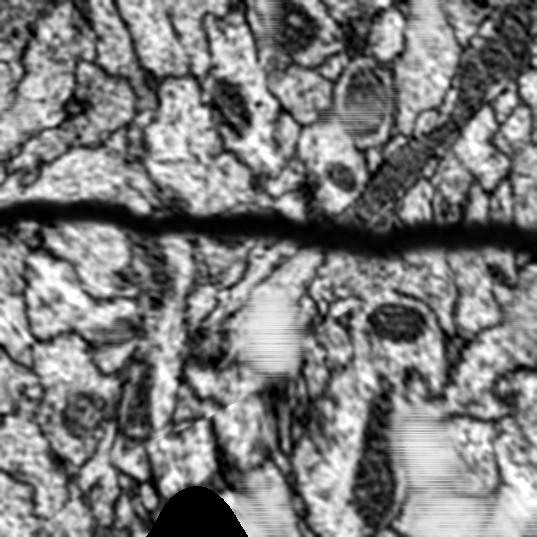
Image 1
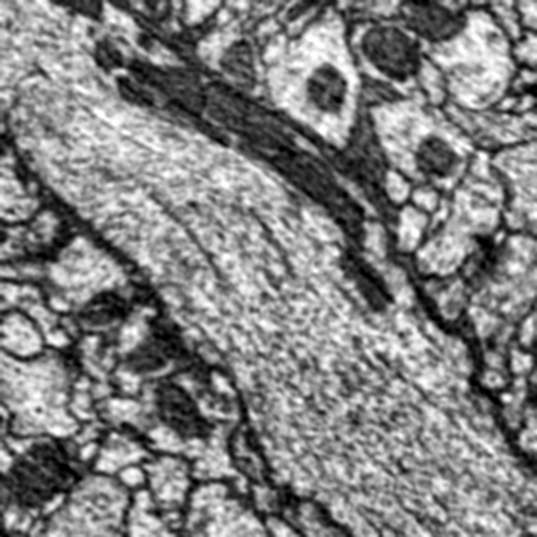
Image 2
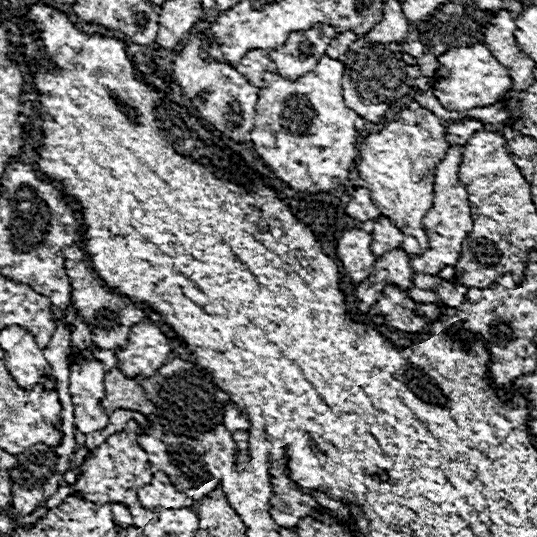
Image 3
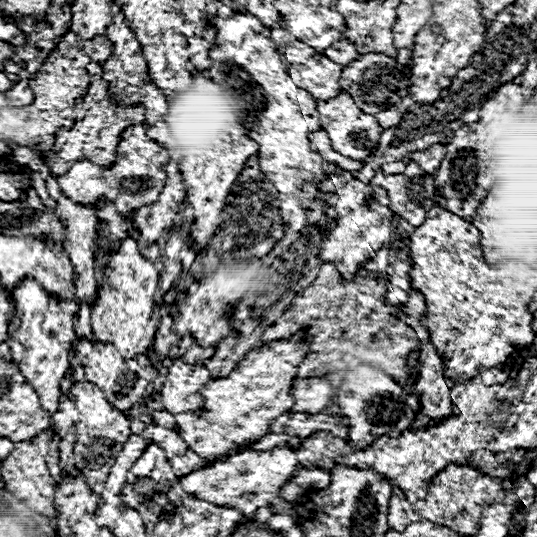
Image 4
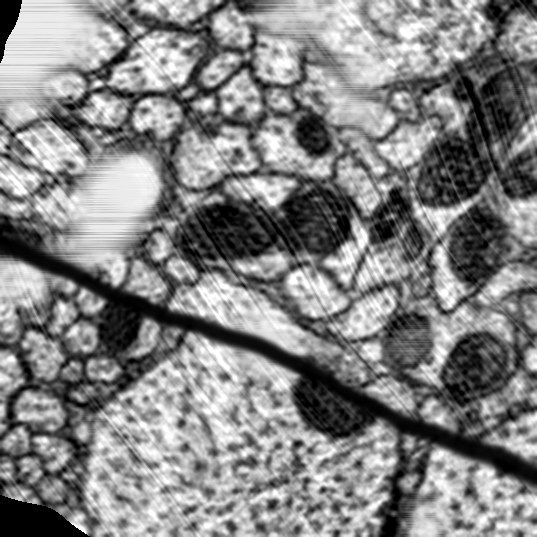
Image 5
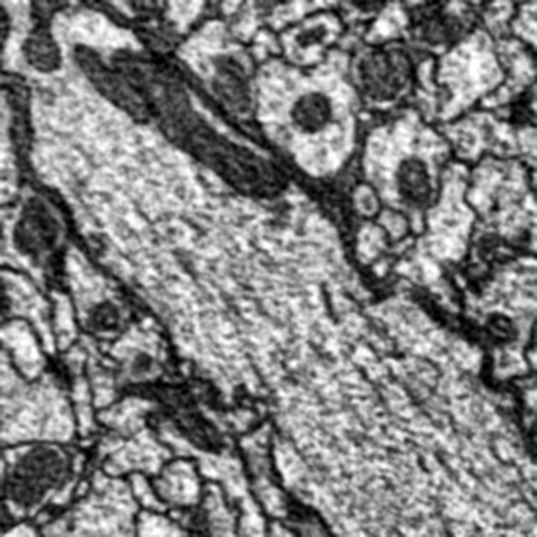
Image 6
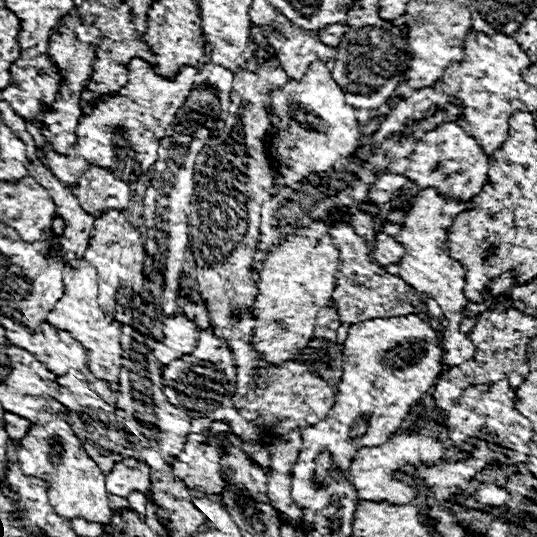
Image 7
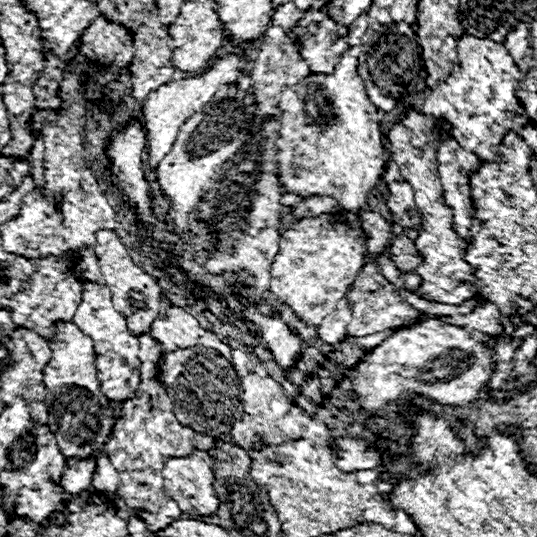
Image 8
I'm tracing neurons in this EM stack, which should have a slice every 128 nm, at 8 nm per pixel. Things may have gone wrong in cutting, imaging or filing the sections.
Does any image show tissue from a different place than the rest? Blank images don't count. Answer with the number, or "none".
5

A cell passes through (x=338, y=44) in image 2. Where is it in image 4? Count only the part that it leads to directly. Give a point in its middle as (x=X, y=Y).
(x=352, y=132)

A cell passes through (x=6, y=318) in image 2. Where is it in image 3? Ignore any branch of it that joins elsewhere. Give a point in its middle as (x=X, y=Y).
(x=25, y=359)

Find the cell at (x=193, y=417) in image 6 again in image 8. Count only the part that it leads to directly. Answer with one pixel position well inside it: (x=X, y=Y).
(x=243, y=509)

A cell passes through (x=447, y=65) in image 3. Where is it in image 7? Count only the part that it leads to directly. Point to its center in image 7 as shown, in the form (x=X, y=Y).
(x=489, y=82)

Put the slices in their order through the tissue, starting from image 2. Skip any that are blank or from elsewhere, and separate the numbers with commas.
2, 6, 3, 8, 7, 1, 4

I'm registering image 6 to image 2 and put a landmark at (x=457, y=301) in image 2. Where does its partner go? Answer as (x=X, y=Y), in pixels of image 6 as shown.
(x=463, y=295)

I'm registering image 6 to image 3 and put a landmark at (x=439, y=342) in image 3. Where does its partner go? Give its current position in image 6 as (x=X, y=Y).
(x=434, y=345)

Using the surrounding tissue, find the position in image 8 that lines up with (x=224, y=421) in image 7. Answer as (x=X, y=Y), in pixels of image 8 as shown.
(x=232, y=432)

